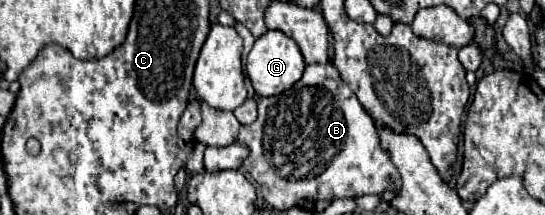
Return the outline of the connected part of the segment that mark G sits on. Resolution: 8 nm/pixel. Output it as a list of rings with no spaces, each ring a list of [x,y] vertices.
[[[267,31],[263,37],[259,37],[247,57],[247,75],[259,97],[271,97],[287,91],[291,85],[299,81],[303,69],[305,61],[303,55],[299,53],[299,47],[295,45],[295,41],[291,41],[291,37],[279,31]]]

